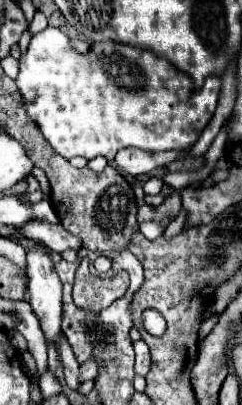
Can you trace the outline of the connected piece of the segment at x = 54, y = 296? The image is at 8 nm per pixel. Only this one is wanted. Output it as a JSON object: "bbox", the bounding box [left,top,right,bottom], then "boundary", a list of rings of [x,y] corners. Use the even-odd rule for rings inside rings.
{"bbox":[28,251,62,345],"boundary":[[[28,251],[28,297],[34,315],[40,321],[48,345],[54,345],[62,333],[62,283],[54,271],[52,259],[44,251]]]}

